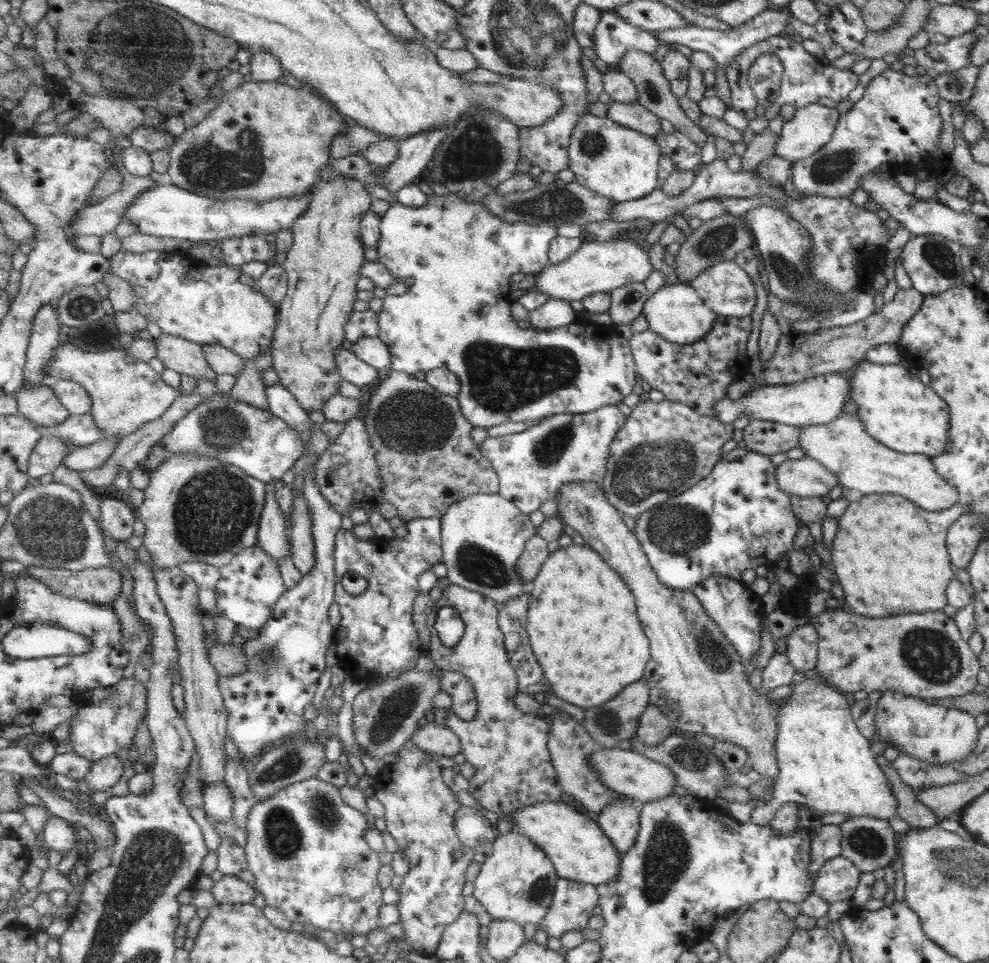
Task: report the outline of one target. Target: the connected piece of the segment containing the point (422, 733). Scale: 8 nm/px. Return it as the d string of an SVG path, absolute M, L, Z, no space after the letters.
M438 721L421 723L413 741L428 754L454 758L463 752L461 736L452 727Z

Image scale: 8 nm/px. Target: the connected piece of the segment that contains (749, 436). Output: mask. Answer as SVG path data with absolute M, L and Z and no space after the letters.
M752 420L742 430L746 449L770 457L798 447L799 430L778 422Z

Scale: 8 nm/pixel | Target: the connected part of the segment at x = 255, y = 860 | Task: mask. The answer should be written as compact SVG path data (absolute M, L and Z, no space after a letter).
M318 777L310 778L304 782L298 782L281 790L274 798L259 801L248 820L249 845L247 846L247 857L251 865L252 871L256 874L257 886L256 890L260 889L266 896L269 906L275 907L280 912L284 913L292 922L311 923L320 929L325 929L324 935L330 937L335 933L345 933L347 937L354 935L365 935L369 932L381 929L381 909L384 906L384 888L378 882L378 874L382 870L382 860L378 856L378 851L374 850L368 840L366 840L366 832L368 828L372 828L371 824L366 819L366 814L360 812L356 808L352 808L350 804L344 802L340 787L325 782Z

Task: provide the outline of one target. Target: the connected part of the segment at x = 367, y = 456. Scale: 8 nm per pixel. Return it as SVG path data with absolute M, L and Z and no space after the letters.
M352 418L337 440L330 443L330 447L318 462L316 478L324 495L334 503L334 507L343 515L350 515L358 508L380 511L380 505L386 502L386 482L378 469L377 455L373 450L374 442L363 418Z

